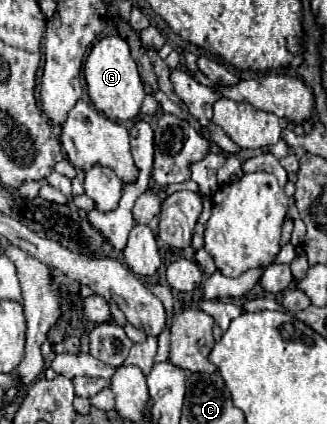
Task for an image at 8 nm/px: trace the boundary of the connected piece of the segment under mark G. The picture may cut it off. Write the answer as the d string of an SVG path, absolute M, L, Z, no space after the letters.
M113 34L113 36L105 36L99 42L95 42L93 50L87 56L83 74L85 74L87 92L89 92L93 106L99 112L103 112L109 120L123 122L123 120L131 120L139 114L141 102L145 98L145 90L143 90L143 82L137 72L137 64L131 58L129 46L123 38Z

